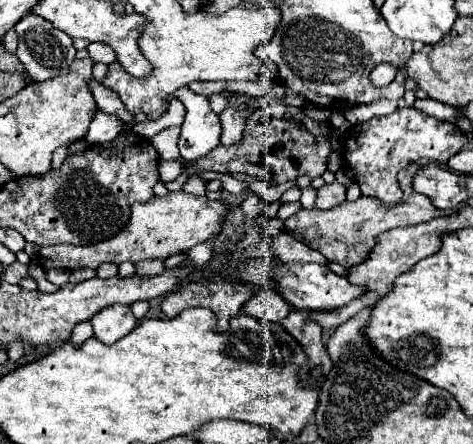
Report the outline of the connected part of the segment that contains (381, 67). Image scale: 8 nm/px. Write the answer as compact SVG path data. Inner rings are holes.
M379 63L373 71L371 71L371 81L373 85L377 87L383 87L383 85L389 85L397 75L397 67L391 65L391 63Z

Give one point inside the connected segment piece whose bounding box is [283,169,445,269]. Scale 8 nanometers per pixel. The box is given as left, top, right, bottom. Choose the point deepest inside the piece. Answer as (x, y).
(345, 234)

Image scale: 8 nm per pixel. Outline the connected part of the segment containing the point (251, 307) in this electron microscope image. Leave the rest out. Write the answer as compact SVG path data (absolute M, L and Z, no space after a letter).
M261 289L257 295L253 295L245 303L243 311L251 317L257 317L257 319L281 321L289 315L291 305L275 289Z

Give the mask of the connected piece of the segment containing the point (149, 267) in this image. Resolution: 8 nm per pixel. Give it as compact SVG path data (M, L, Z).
M145 259L145 261L139 261L137 263L137 273L151 273L151 275L157 275L161 273L161 269L165 269L163 265L163 259Z

